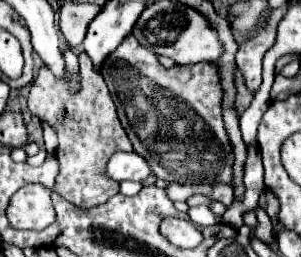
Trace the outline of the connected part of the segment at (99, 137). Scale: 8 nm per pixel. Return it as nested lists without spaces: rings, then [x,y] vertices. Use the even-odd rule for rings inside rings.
[[[87,53],[79,55],[79,69],[83,77],[81,91],[71,95],[67,91],[67,77],[65,81],[53,81],[49,69],[41,67],[37,79],[31,85],[29,111],[41,121],[49,123],[59,137],[57,161],[61,165],[61,173],[53,189],[75,207],[91,209],[101,203],[107,203],[113,195],[119,193],[119,183],[105,181],[105,177],[101,177],[101,165],[109,161],[113,153],[131,151],[133,147],[125,129],[117,119],[115,103],[107,91],[107,85],[103,77],[99,77],[99,73],[93,71]]]

